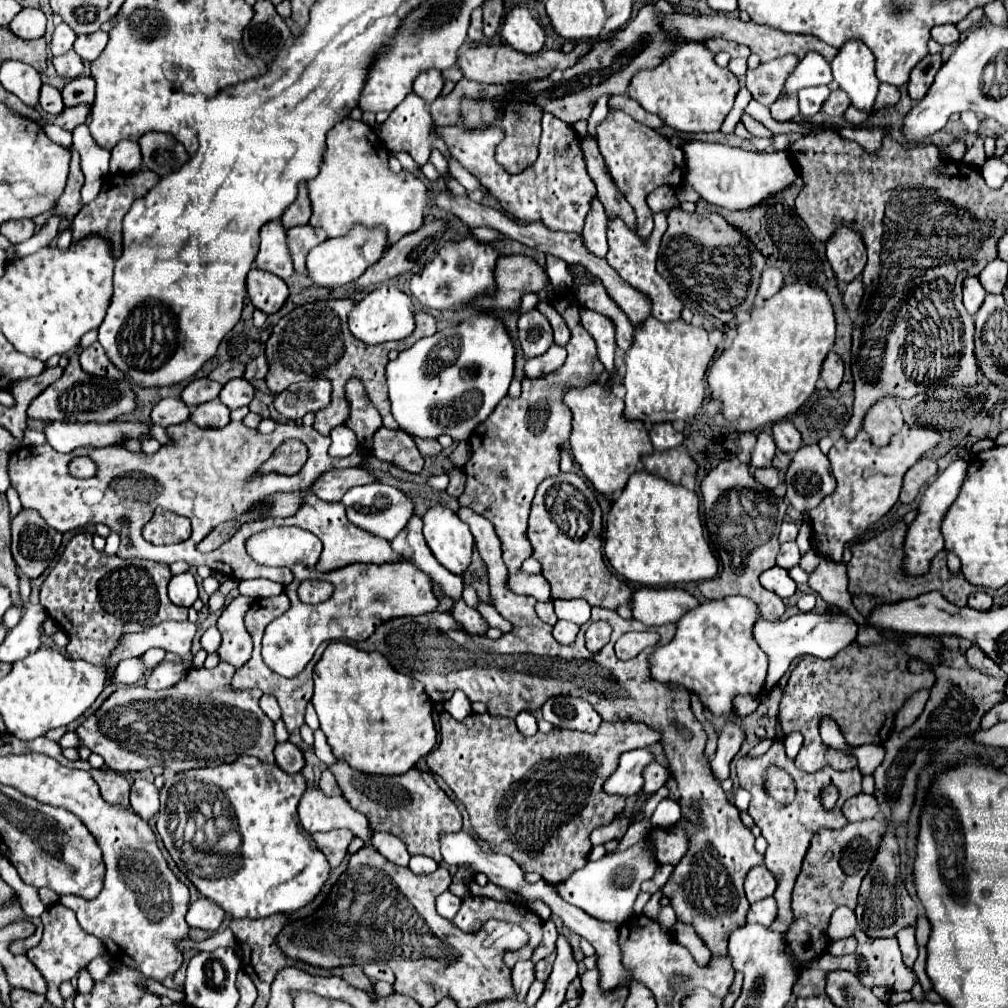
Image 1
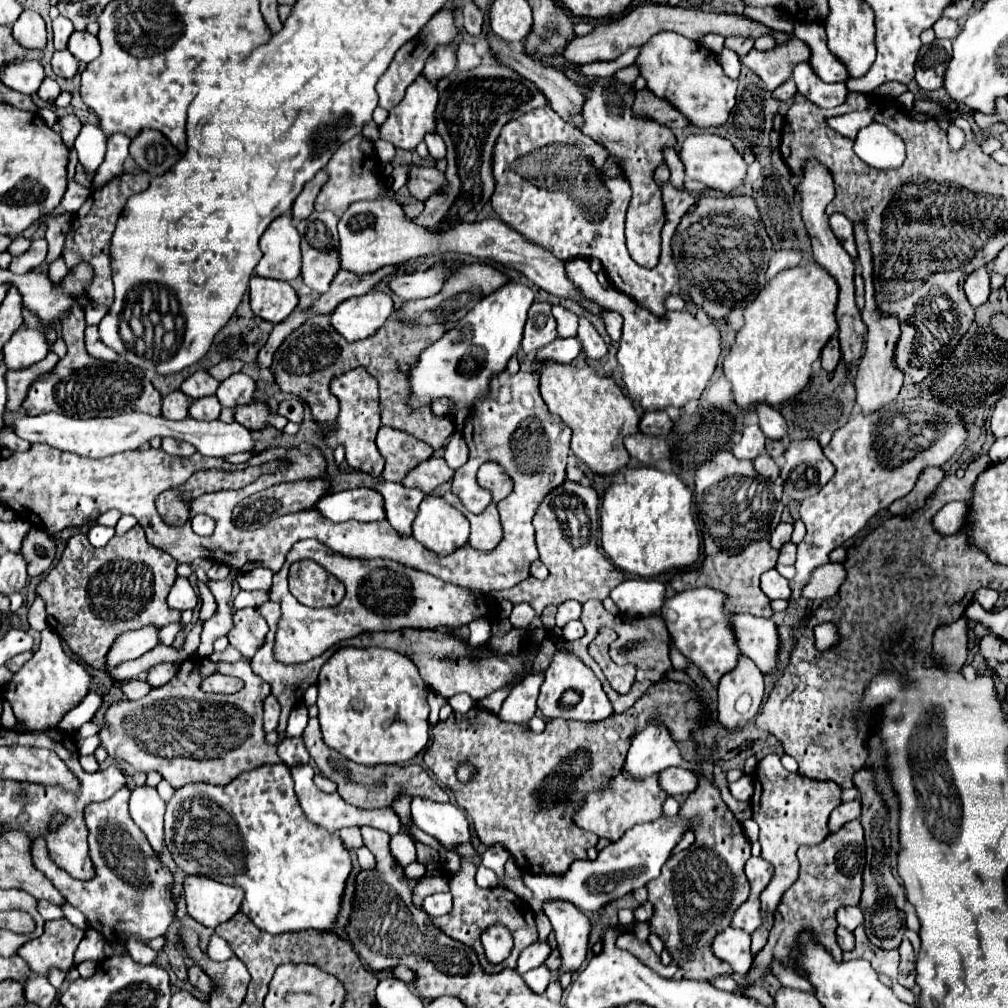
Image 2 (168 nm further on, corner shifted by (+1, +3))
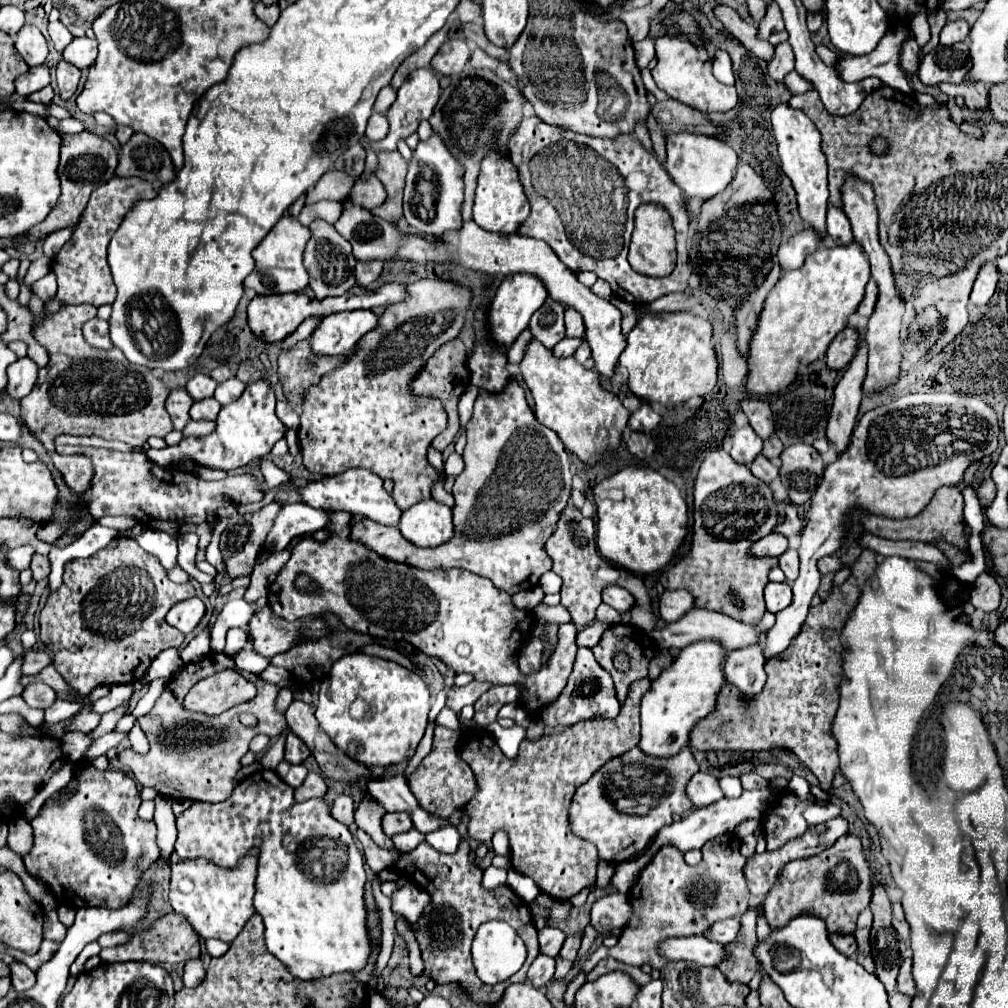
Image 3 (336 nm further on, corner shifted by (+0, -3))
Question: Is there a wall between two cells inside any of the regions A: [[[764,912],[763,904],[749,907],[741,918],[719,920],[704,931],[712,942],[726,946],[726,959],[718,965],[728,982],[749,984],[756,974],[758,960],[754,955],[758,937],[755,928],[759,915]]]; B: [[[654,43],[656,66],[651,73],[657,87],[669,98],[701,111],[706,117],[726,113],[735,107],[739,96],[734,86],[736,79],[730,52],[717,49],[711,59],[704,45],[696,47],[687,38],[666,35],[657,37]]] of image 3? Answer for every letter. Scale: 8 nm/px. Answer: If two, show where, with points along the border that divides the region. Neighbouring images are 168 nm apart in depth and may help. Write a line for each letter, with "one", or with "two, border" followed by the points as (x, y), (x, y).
A: two, border (740, 918), (738, 933), (732, 942), (725, 945)
B: two, border (712, 59), (711, 70), (713, 75), (723, 83), (733, 86)

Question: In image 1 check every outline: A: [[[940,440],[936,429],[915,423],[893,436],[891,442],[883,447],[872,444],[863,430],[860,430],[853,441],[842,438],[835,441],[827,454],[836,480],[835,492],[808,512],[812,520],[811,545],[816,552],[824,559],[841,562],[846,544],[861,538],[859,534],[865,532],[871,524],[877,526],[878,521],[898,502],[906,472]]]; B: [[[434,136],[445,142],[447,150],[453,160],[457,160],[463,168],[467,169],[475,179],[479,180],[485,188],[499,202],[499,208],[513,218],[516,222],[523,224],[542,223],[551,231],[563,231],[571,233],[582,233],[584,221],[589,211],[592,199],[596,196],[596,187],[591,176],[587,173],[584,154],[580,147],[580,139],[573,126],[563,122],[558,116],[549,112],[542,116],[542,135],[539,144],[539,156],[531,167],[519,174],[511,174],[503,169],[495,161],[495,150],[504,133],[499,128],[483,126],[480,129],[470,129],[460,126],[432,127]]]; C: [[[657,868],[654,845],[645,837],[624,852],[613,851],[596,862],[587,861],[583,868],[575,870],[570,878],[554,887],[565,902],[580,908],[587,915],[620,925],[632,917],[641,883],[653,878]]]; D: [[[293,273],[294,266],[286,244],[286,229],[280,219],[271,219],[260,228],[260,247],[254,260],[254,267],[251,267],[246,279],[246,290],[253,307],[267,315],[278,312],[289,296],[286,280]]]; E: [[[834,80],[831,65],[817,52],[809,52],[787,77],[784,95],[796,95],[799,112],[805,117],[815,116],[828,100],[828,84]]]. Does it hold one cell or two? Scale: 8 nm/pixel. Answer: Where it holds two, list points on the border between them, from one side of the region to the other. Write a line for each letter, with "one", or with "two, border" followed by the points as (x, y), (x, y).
A: one
B: one
C: one
D: two, border (254, 267), (271, 271), (285, 281)
E: two, border (827, 85), (805, 87), (797, 95)

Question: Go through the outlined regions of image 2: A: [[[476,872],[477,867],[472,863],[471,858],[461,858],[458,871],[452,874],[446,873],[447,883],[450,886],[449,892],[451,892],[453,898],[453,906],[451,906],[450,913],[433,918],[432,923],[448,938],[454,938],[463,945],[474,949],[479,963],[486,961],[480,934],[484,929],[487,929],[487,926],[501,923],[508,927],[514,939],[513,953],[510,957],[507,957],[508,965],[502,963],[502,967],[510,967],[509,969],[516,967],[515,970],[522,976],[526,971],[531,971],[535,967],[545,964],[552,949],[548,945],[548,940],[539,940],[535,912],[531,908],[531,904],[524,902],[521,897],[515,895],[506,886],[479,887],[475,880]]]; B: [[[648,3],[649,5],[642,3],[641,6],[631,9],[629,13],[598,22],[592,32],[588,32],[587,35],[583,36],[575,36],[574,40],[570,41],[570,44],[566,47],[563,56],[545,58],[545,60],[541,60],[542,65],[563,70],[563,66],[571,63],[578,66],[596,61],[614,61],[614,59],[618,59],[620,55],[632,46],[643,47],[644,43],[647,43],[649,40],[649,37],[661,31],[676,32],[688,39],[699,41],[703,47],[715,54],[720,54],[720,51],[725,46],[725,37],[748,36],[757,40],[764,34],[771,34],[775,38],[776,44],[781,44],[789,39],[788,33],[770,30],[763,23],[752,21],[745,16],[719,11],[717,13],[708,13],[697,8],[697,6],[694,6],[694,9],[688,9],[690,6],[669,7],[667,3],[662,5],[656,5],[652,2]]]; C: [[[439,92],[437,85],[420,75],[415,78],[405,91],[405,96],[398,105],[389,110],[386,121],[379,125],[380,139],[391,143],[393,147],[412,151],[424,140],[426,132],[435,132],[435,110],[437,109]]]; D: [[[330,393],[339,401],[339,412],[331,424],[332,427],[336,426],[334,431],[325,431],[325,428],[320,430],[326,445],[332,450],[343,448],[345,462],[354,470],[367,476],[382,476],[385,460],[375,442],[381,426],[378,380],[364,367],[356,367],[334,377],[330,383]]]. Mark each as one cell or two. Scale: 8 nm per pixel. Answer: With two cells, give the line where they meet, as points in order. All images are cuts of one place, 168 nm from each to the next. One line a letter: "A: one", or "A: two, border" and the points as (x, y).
A: two, border (538, 940), (532, 942), (518, 955), (516, 966)
B: two, border (724, 38), (715, 32), (707, 32), (699, 40)
C: one
D: one

